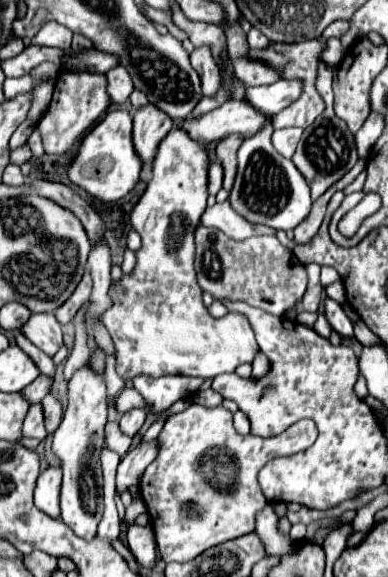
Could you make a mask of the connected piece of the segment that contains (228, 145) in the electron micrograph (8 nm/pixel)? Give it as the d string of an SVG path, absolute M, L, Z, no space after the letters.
M236 134L236 136L228 136L224 140L218 142L216 146L216 158L220 160L222 168L224 168L224 182L222 182L222 188L230 192L232 188L232 178L236 176L236 152L238 152L238 146L242 144L242 136Z

